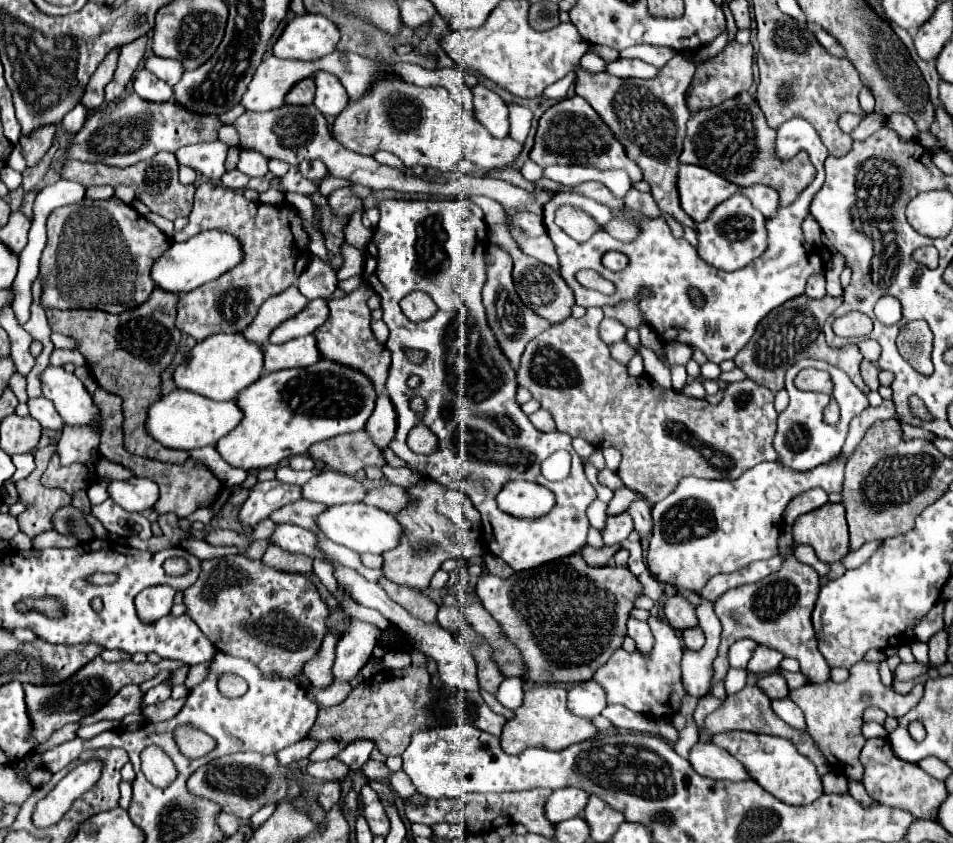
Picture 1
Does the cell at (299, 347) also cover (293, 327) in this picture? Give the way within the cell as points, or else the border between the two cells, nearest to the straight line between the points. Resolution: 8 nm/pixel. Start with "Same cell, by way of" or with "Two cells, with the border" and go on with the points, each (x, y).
Two cells, with the border (269, 343), (283, 344), (284, 342), (288, 342), (288, 340), (293, 340), (294, 338), (299, 338), (300, 336), (307, 336), (313, 334)

